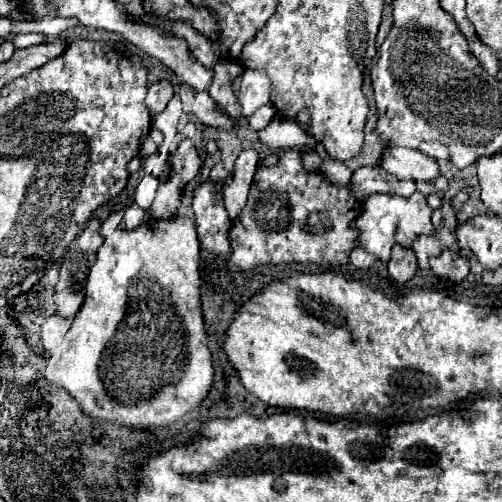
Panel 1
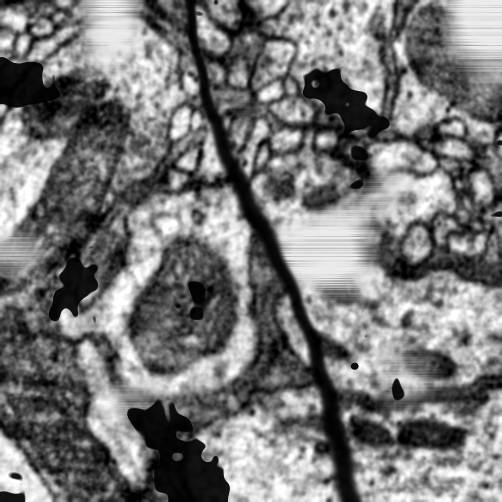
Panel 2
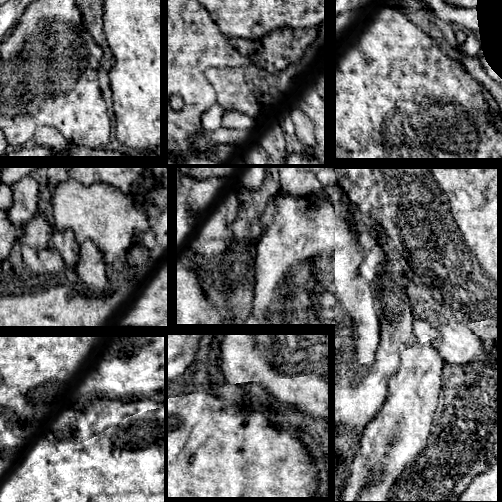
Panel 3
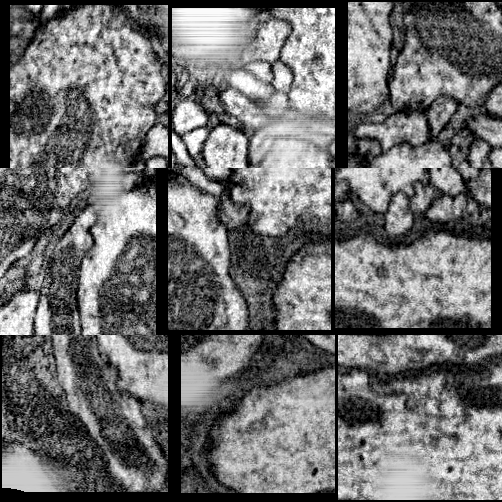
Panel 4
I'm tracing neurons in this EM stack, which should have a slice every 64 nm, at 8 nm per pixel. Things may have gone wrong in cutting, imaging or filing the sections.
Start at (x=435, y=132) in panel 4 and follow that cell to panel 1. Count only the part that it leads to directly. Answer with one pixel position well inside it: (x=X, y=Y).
(x=435, y=151)

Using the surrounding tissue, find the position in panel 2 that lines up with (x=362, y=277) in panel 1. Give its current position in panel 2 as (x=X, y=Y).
(x=374, y=252)

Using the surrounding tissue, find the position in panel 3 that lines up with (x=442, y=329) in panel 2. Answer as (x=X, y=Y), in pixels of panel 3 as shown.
(x=55, y=356)

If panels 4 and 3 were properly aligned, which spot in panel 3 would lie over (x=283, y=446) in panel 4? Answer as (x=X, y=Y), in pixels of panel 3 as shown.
(x=217, y=473)

